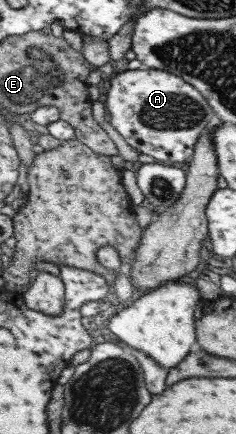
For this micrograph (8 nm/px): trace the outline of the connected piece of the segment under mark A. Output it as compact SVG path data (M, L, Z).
M139 68L114 73L109 88L105 91L104 110L109 114L109 123L131 148L147 154L156 162L165 165L184 165L189 159L198 136L206 128L212 128L219 120L207 101L181 77L163 70Z

